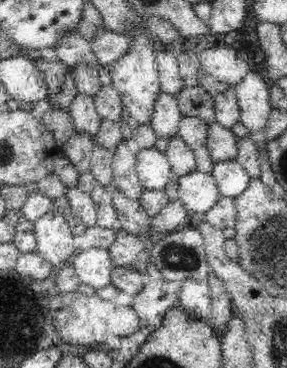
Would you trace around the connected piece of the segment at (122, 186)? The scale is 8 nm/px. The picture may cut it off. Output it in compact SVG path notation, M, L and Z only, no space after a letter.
M119 140L112 159L112 184L133 200L140 199L144 188L139 181L136 163L136 155L127 148L127 141Z

